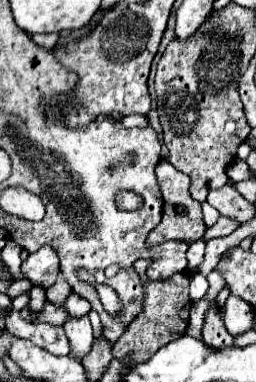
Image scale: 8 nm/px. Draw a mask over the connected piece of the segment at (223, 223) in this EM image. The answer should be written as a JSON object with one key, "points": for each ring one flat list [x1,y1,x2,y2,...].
{"points":[[219,217,217,223,211,229,207,229,205,237,225,237,225,235,231,235,237,227,239,227,237,221,229,219,229,217]]}

